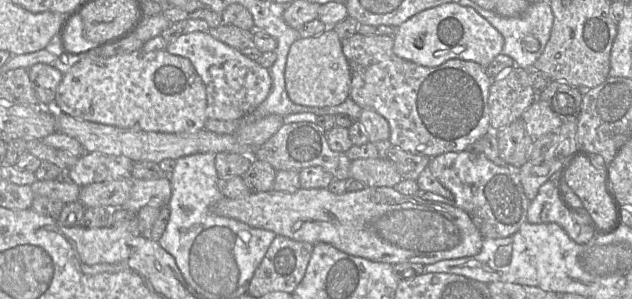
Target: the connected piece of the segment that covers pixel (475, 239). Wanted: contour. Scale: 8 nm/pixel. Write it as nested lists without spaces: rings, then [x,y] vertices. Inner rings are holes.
[[[387,158],[352,161],[349,179],[364,183],[366,188],[354,192],[346,191],[343,194],[334,194],[328,188],[300,188],[294,193],[271,190],[251,193],[239,199],[224,197],[212,206],[212,212],[295,241],[308,242],[312,245],[320,242],[328,243],[350,255],[391,265],[405,262],[428,265],[442,260],[473,256],[481,250],[484,237],[467,212],[455,204],[425,200],[417,195],[404,195],[398,192],[394,187],[402,177],[395,165]]]

